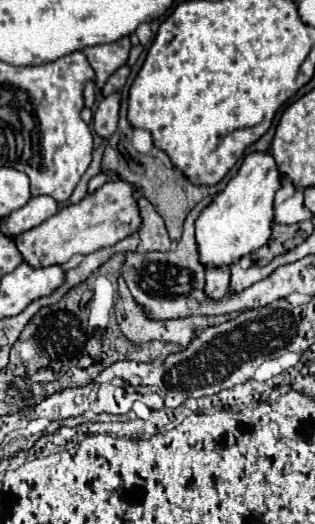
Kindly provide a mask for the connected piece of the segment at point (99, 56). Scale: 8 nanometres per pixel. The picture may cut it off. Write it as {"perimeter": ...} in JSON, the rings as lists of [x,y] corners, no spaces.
{"perimeter":[[[129,37],[119,39],[117,43],[107,43],[107,45],[95,45],[95,47],[87,47],[83,49],[85,57],[89,59],[93,71],[95,71],[95,85],[97,89],[103,89],[103,85],[107,83],[107,79],[121,67],[127,63],[129,57]]]}

